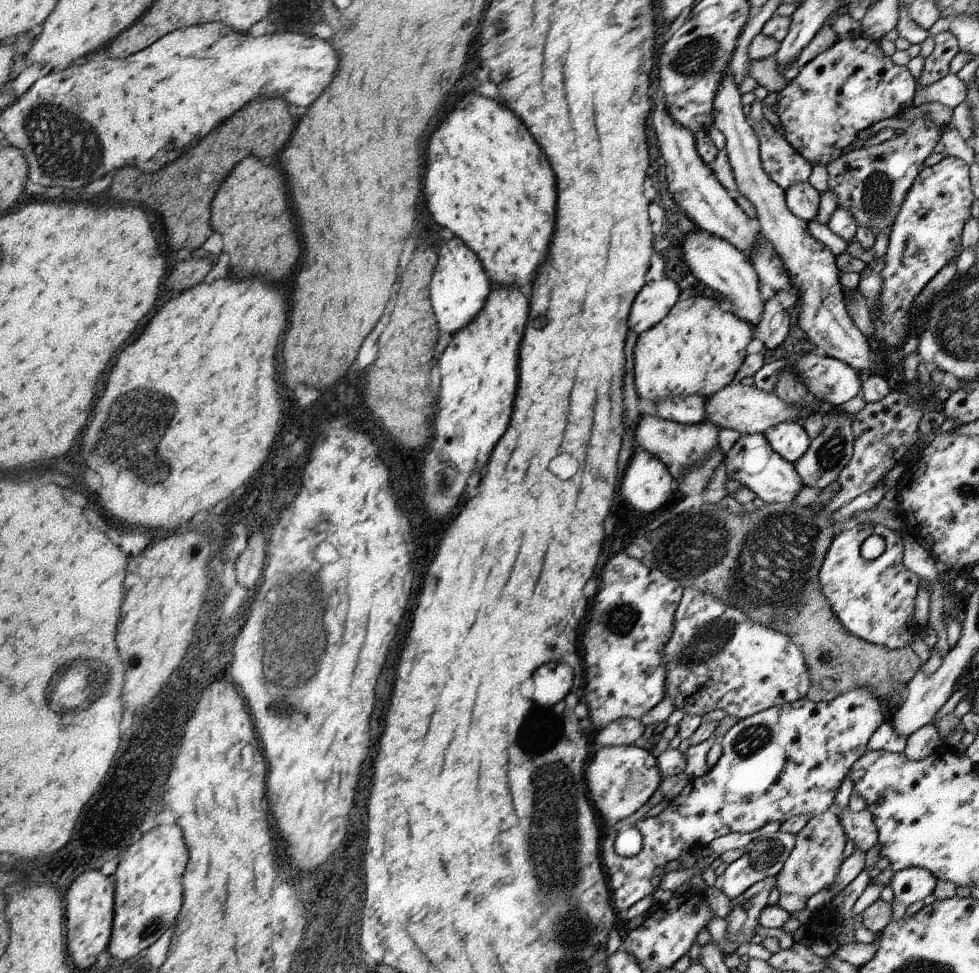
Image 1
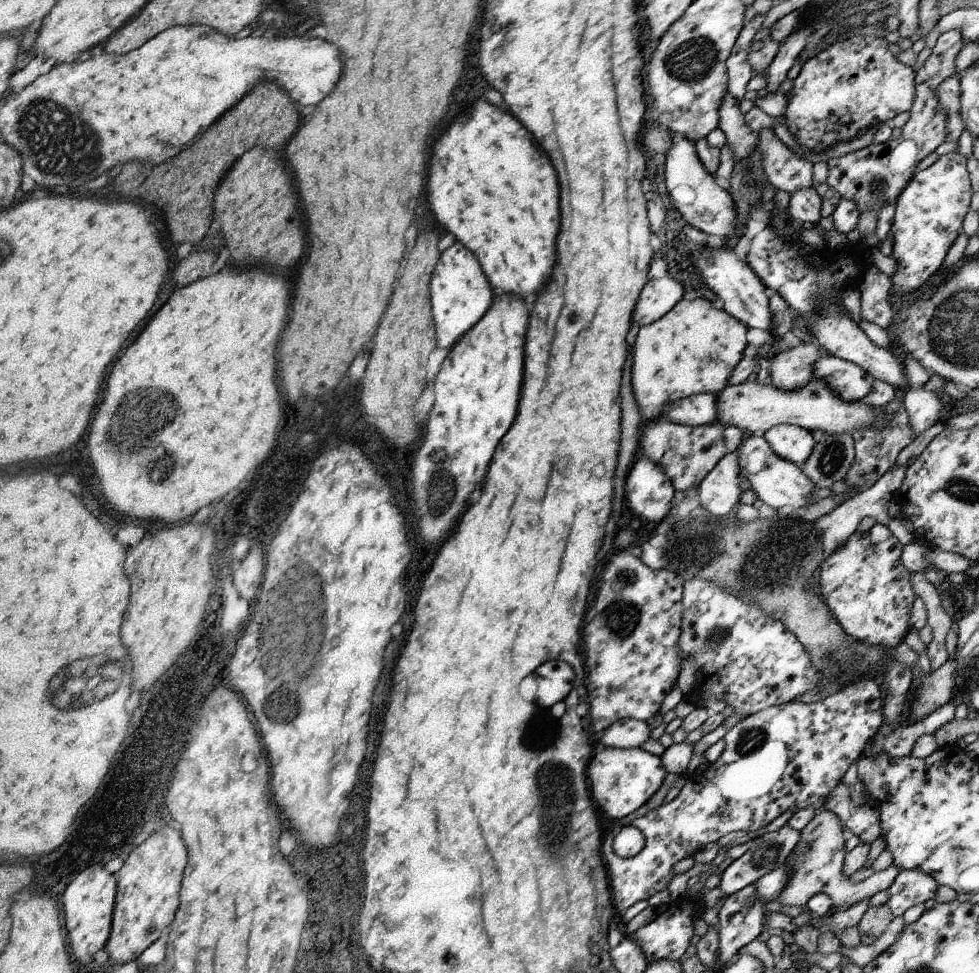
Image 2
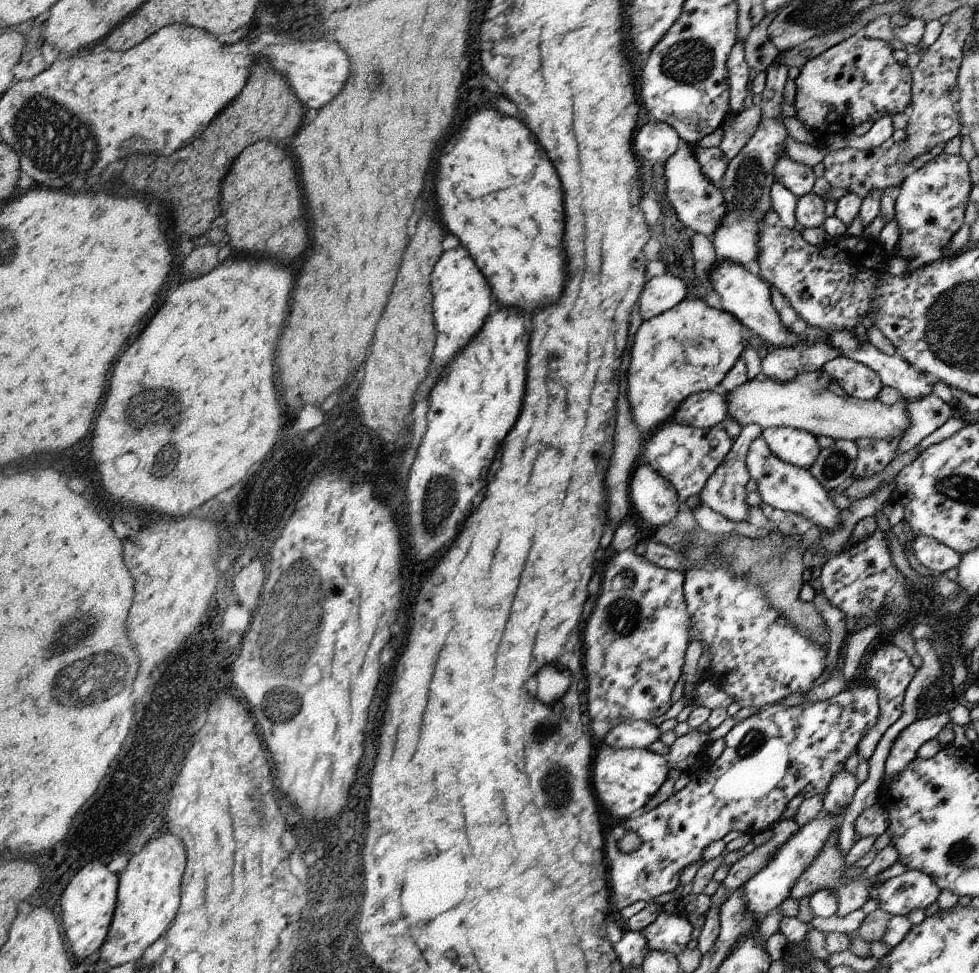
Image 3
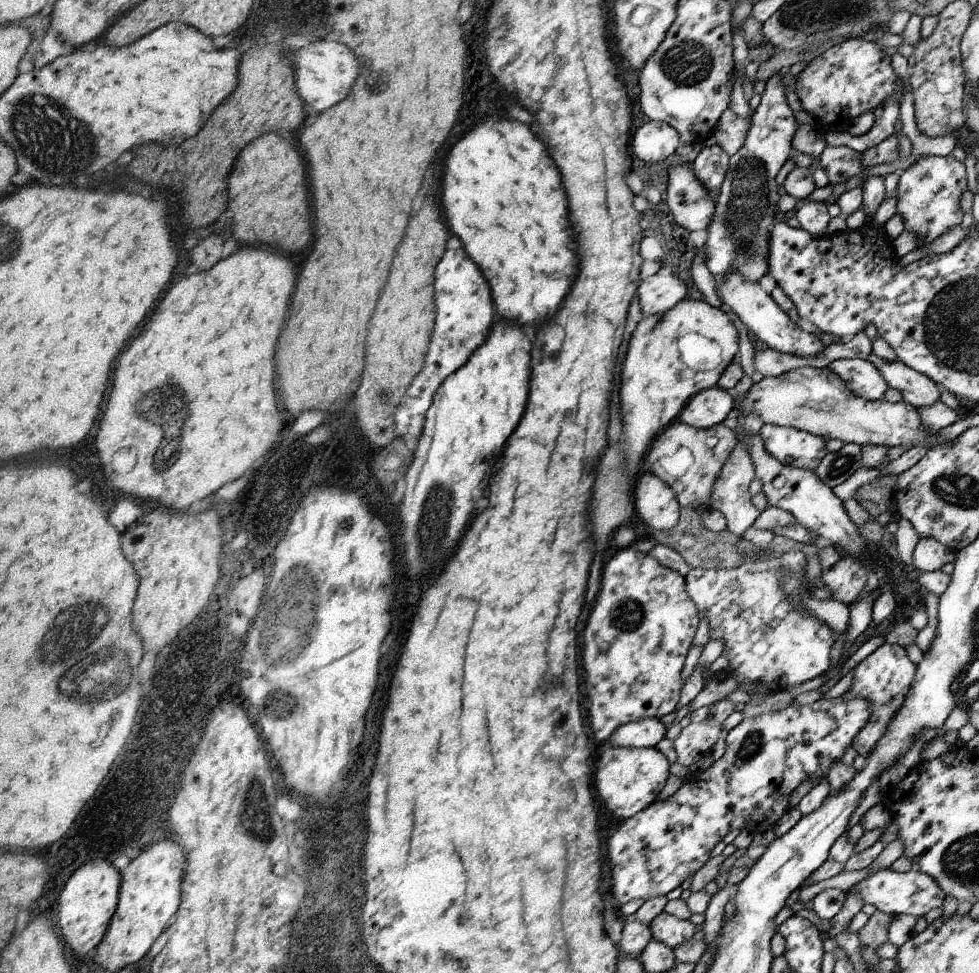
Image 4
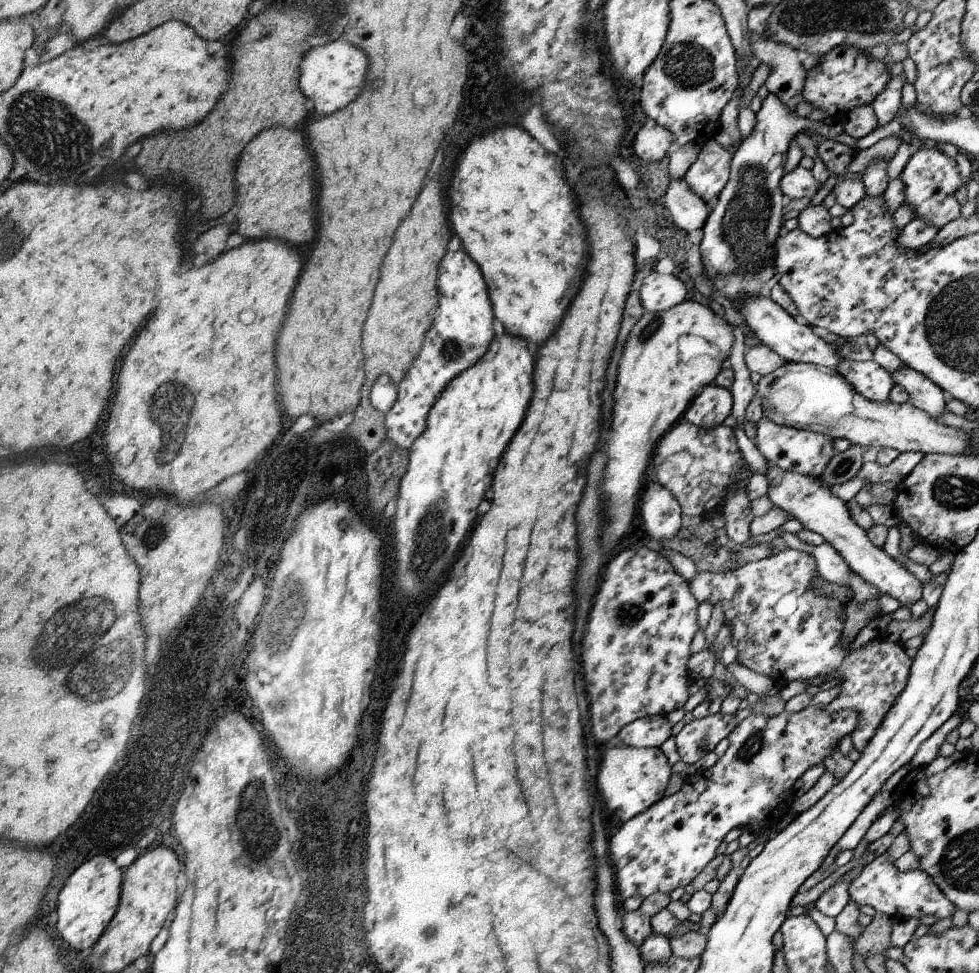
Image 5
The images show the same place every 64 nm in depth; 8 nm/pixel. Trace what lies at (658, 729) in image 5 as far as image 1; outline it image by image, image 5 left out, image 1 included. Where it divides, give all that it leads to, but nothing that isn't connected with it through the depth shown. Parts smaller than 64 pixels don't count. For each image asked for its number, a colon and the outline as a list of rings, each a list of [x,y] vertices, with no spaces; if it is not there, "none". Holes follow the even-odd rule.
1: [[[623,718],[615,720],[613,724],[605,726],[603,730],[597,730],[595,742],[603,748],[617,748],[617,746],[633,746],[637,738],[641,738],[645,726],[641,726],[639,720]]]
2: [[[621,720],[617,724],[611,724],[605,732],[601,732],[601,738],[597,740],[605,748],[639,748],[649,738],[657,738],[655,732],[649,732],[645,722],[639,720]]]
3: [[[633,720],[611,728],[609,734],[603,738],[603,742],[607,744],[607,748],[615,748],[615,750],[627,750],[627,748],[645,750],[651,742],[659,740],[659,736],[661,732],[657,726],[645,720]]]
4: [[[645,718],[619,726],[609,736],[609,744],[613,748],[655,748],[655,744],[665,738],[665,732],[667,726],[663,726],[657,718]]]

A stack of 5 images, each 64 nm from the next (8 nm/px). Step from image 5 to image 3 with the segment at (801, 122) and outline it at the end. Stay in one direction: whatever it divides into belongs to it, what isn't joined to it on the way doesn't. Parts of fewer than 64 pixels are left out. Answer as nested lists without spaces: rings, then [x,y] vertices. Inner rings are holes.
[[[779,52],[779,56],[771,62],[771,66],[765,70],[767,80],[765,80],[765,88],[761,92],[761,124],[757,128],[757,132],[747,140],[747,144],[739,150],[739,154],[729,162],[725,176],[723,176],[723,198],[727,204],[727,214],[723,218],[721,228],[713,234],[713,248],[715,248],[715,262],[735,262],[741,264],[745,268],[751,268],[755,272],[755,264],[757,264],[757,226],[761,224],[761,218],[771,210],[771,200],[769,200],[769,190],[773,184],[773,176],[771,176],[771,168],[775,164],[775,160],[785,152],[783,148],[783,138],[787,136],[787,130],[781,124],[781,112],[779,112],[779,104],[783,102],[783,88],[787,82],[787,66],[781,62],[783,52]]]

